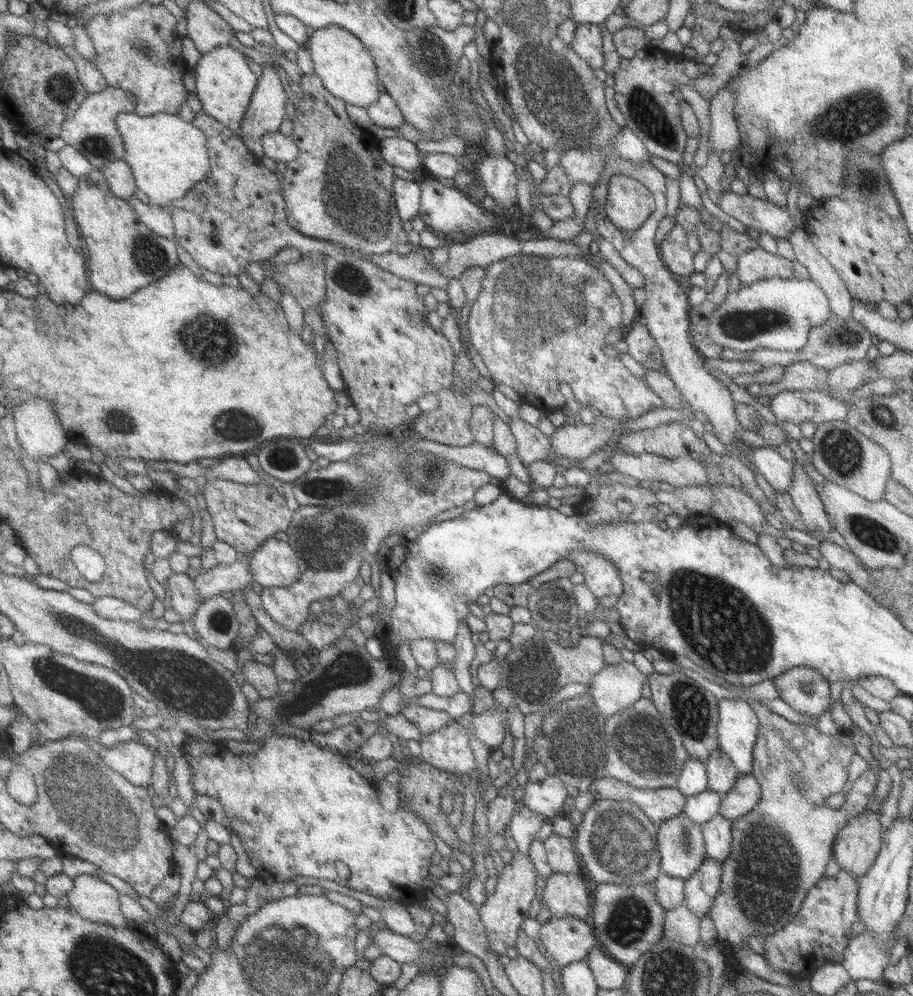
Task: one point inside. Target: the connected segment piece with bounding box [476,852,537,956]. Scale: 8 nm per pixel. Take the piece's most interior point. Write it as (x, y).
(501, 913)

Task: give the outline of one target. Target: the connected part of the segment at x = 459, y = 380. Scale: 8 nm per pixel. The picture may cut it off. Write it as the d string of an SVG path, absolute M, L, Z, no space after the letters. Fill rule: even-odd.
M461 344L462 351L458 354L455 363L455 382L447 389L436 392L439 394L438 406L435 410L420 414L412 422L415 433L423 439L429 439L451 447L464 447L473 443L473 435L469 431L469 422L472 416L472 405L467 397L468 392L477 391L475 384L479 380L479 373L470 360L469 350L465 344Z

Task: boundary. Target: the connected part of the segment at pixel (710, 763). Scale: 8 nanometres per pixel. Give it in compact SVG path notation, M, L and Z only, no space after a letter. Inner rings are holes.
M719 750L709 754L704 764L706 790L719 796L725 795L733 786L737 772L731 762Z

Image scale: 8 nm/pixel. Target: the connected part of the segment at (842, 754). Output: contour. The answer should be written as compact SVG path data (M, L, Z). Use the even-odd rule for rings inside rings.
M749 700L751 710L757 716L757 738L752 747L752 766L750 776L755 778L760 789L758 802L742 818L731 821L731 850L725 860L721 861L721 876L717 895L714 897L708 914L716 932L717 950L724 958L725 974L728 980L742 970L738 964L737 950L747 948L747 938L755 936L763 940L773 932L781 930L797 914L805 894L824 876L825 865L831 858L833 840L836 833L846 823L865 812L867 796L873 795L876 779L869 769L861 774L845 796L839 809L825 808L824 801L843 789L846 769L851 758L856 754L849 735L829 735L817 731L814 723L795 724L772 712L767 706ZM792 778L801 783L801 790L796 789Z

